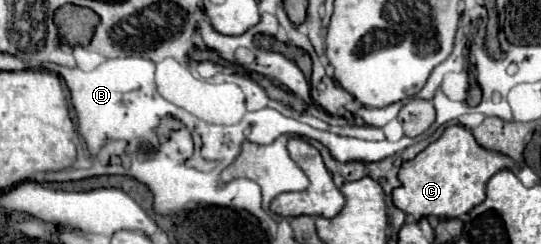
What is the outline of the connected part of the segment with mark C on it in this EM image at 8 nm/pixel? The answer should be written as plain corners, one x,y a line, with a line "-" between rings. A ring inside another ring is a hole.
449,126
439,140
431,142
413,160
403,162
399,170
401,188
393,190
393,204
415,220
427,216
435,216
441,220
459,218
471,212
479,202
483,202
485,186
489,178
499,170
513,170
517,174
521,166
505,154
483,148
475,140
471,130
463,126

